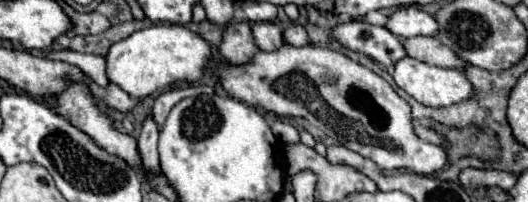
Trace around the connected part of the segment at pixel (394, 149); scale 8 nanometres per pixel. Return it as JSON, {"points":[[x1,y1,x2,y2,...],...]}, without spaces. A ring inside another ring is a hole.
{"points":[[281,46,275,52,259,50,247,64,219,64,219,82,227,90,229,96,247,102,251,106,263,108,267,112,275,112,277,116,301,116,309,120,313,126,321,128,327,136,331,136,341,146,365,156,373,158,373,162,381,170,397,170,409,168,415,174,431,176,445,166,445,150,441,146,429,144,421,140,413,130,411,106,373,70,353,62,351,58,321,46]]}

